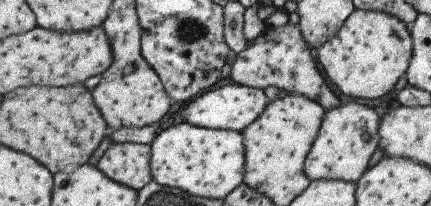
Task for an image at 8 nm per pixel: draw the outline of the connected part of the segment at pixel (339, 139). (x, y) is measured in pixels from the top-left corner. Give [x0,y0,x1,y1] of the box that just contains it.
[304,101,380,183]

